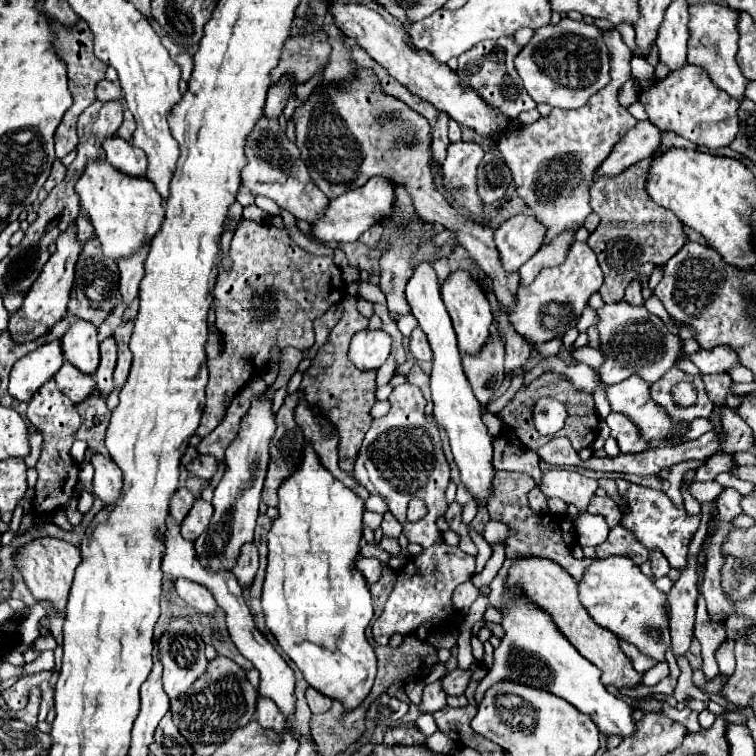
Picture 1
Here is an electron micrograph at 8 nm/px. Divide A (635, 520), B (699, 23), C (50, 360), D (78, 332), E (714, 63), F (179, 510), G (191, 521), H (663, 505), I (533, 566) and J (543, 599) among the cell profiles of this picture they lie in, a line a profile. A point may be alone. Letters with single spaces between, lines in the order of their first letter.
A H
B E
C
D
F
G
I J

